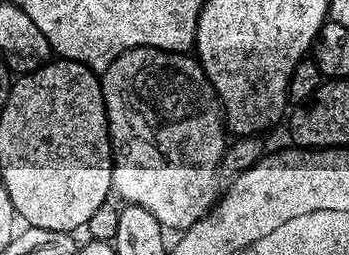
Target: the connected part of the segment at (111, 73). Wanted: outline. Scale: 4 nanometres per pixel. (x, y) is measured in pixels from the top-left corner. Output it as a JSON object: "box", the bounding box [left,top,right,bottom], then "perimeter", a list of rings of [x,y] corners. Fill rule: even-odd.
{"box":[102,46,229,232],"perimeter":[[[142,46],[136,50],[130,50],[122,54],[107,70],[102,71],[103,99],[107,105],[107,131],[111,134],[111,185],[116,195],[120,194],[124,203],[145,208],[145,212],[153,212],[157,220],[168,230],[182,232],[197,224],[211,211],[221,194],[221,163],[223,152],[229,145],[228,135],[225,133],[225,119],[223,108],[219,104],[219,98],[211,86],[211,81],[205,76],[203,67],[194,57],[187,54],[171,54],[167,50],[150,50]]]}

